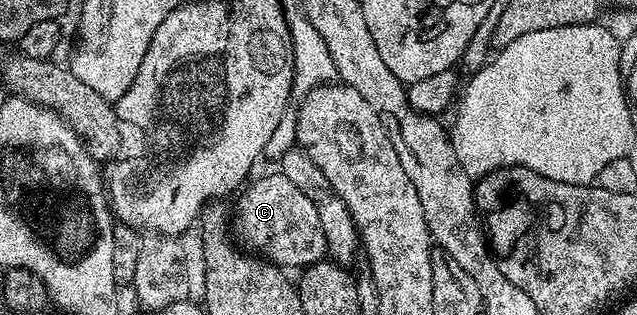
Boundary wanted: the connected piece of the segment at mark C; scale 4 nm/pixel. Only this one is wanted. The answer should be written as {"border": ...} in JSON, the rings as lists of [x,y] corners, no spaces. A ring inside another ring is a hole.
{"border":[[[281,174],[274,176],[262,176],[259,180],[251,179],[249,183],[241,189],[237,197],[238,205],[232,208],[232,220],[238,223],[238,232],[251,244],[249,247],[262,248],[261,255],[272,264],[277,264],[283,270],[301,270],[309,268],[310,265],[319,263],[326,256],[326,239],[324,230],[320,230],[320,214],[316,214],[316,206],[304,190],[300,190],[288,178]]]}

